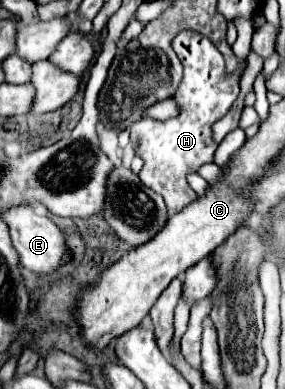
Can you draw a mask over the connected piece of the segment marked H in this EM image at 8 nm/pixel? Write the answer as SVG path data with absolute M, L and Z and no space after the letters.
M182 32L172 40L172 48L184 64L184 78L178 92L174 94L174 100L182 102L182 112L176 118L164 122L158 122L154 118L136 122L130 128L130 140L134 146L134 154L144 160L144 168L138 174L140 180L164 198L170 214L176 214L198 198L196 192L188 186L186 174L196 172L202 164L214 162L218 142L212 138L212 126L226 116L226 112L238 98L240 78L248 62L244 62L236 72L226 76L222 72L222 66L218 68L218 64L222 62L216 62L212 58L200 58L200 48L190 48L190 42L182 40Z

